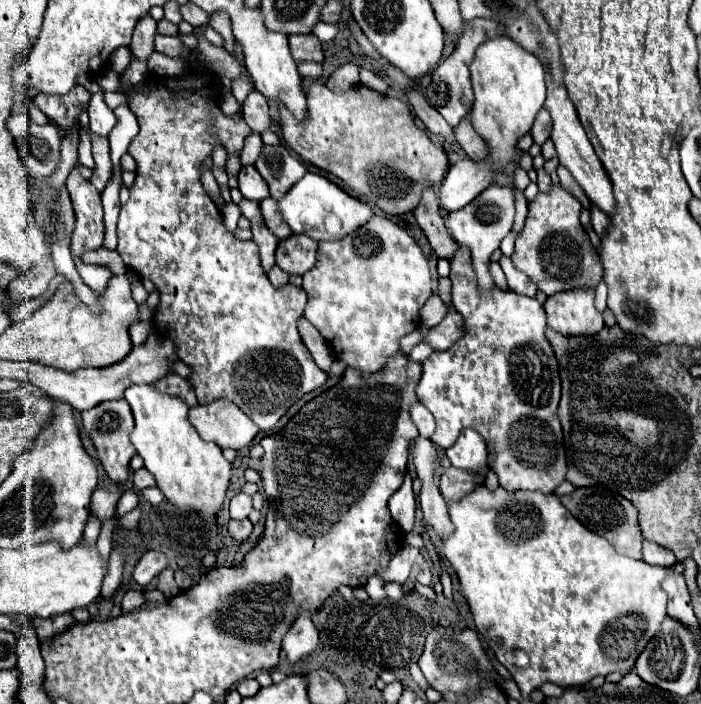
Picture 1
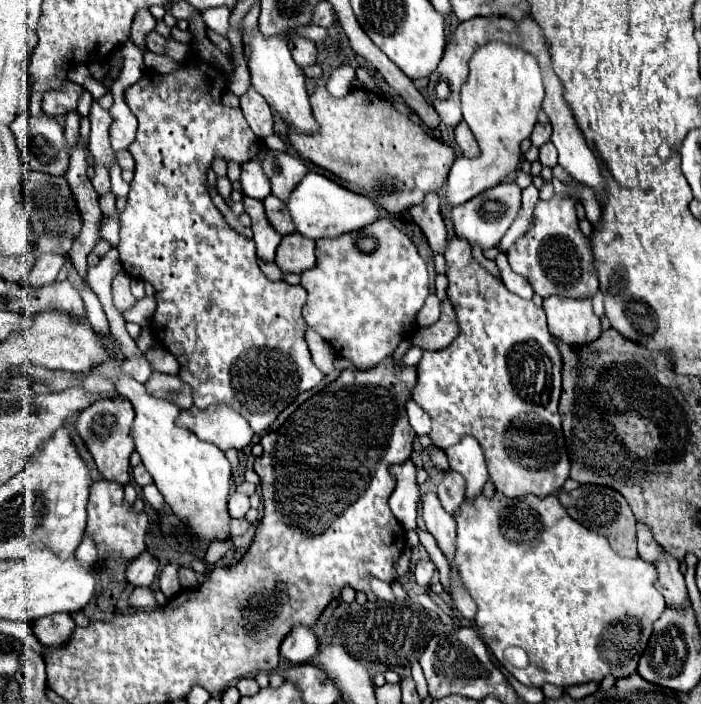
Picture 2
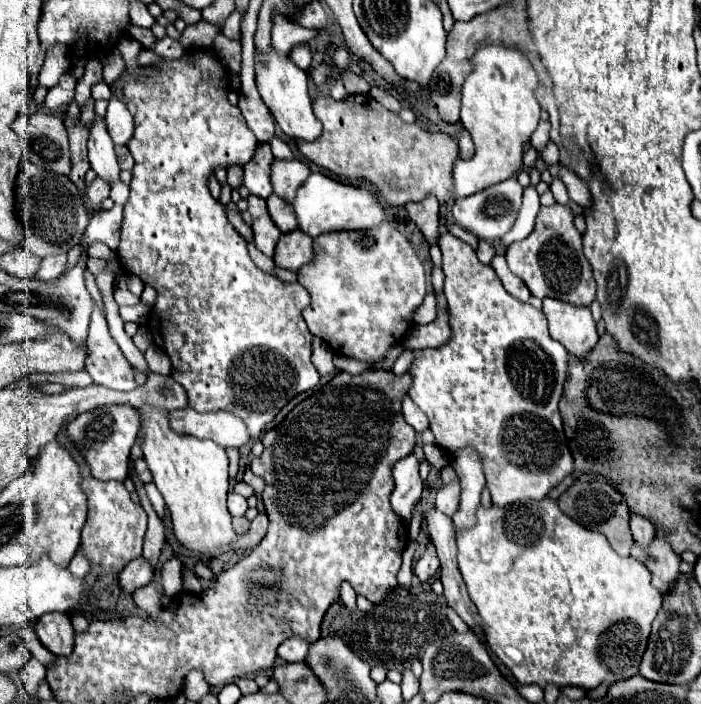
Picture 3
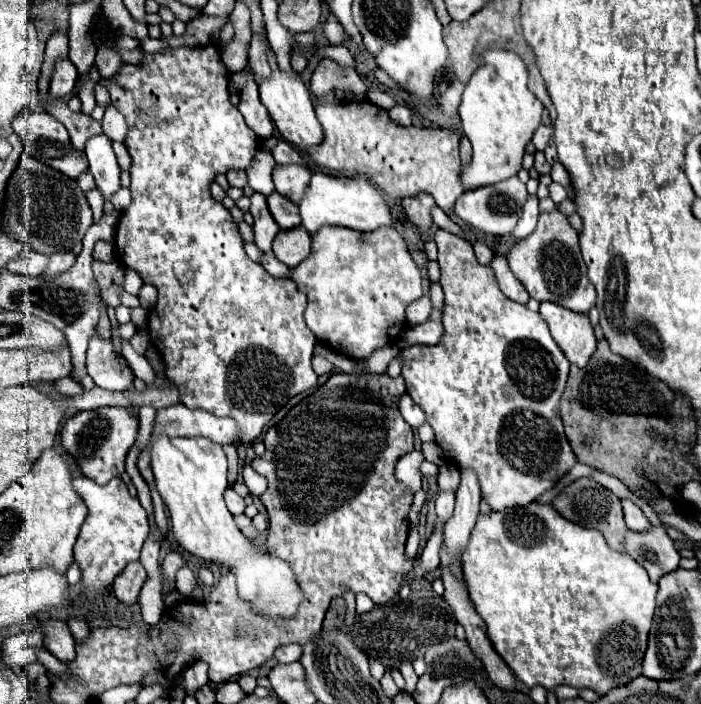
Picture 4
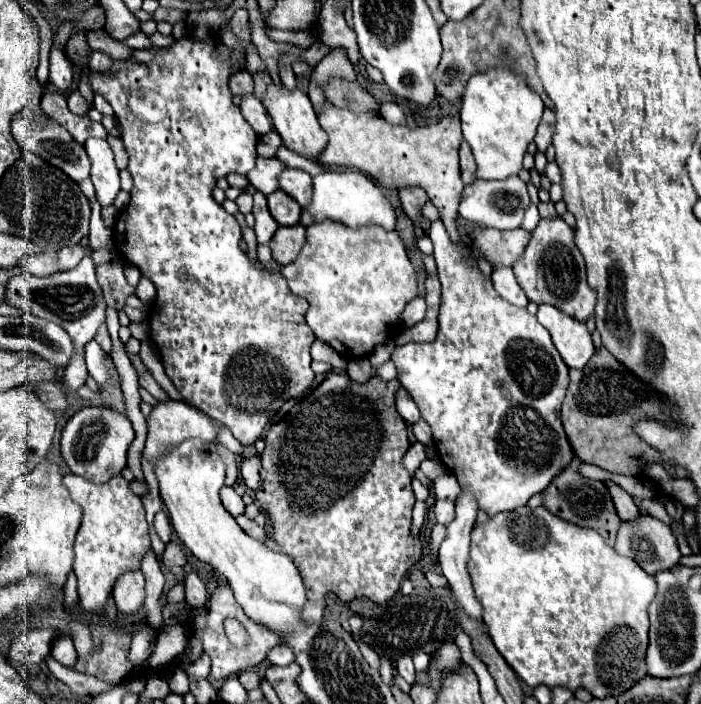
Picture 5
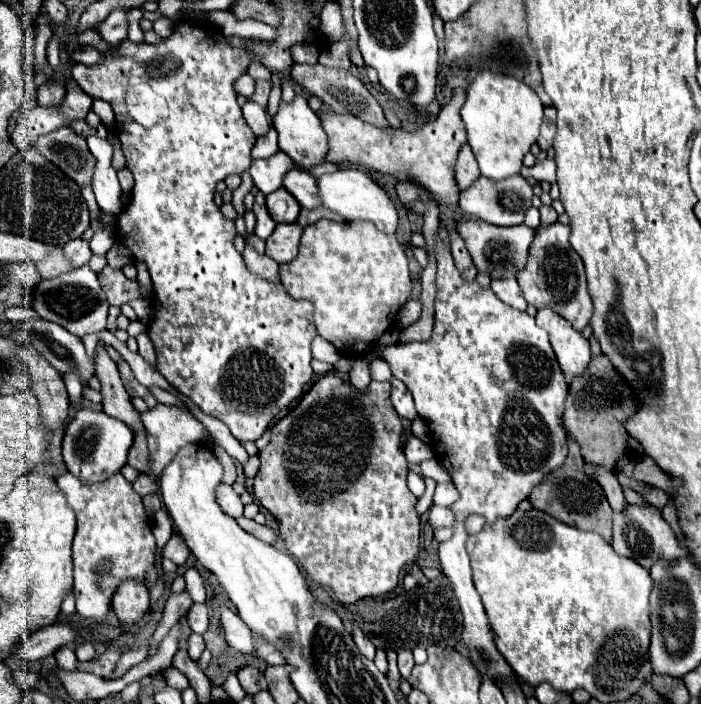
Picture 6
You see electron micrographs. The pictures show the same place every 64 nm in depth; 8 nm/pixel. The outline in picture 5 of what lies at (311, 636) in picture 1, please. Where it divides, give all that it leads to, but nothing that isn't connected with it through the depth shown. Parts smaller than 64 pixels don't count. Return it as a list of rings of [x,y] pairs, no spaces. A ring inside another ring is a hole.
[[[276,646],[272,652],[268,652],[268,660],[278,666],[288,666],[294,662],[294,650],[288,646]]]

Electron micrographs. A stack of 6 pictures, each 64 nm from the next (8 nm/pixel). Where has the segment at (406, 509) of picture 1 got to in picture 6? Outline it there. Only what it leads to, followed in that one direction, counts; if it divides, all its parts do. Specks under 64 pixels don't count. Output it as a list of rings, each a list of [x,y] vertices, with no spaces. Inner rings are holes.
[[[410,436],[410,438],[406,440],[406,444],[404,444],[404,452],[406,452],[406,460],[408,460],[408,464],[420,464],[422,460],[434,456],[432,448],[430,448],[428,444],[420,442],[416,436]]]

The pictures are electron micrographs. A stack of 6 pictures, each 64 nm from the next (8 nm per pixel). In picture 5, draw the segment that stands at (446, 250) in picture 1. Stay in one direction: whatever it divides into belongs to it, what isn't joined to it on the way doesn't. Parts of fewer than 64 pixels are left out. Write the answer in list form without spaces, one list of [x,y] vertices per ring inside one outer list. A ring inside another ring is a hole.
[[[410,188],[410,190],[400,190],[400,202],[402,202],[402,208],[406,212],[406,216],[412,220],[412,222],[422,222],[424,216],[422,216],[422,206],[426,202],[430,202],[428,194],[420,188]]]

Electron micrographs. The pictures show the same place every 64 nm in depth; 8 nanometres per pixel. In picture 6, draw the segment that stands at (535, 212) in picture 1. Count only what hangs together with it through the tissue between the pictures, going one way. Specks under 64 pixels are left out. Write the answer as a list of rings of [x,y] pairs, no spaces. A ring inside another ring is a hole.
[[[554,222],[550,226],[538,226],[534,242],[528,250],[528,264],[516,274],[516,280],[528,304],[536,308],[548,306],[560,316],[564,316],[568,322],[572,322],[574,328],[582,330],[592,316],[592,298],[588,294],[582,258],[576,250],[570,248],[568,238],[570,226],[566,224]]]

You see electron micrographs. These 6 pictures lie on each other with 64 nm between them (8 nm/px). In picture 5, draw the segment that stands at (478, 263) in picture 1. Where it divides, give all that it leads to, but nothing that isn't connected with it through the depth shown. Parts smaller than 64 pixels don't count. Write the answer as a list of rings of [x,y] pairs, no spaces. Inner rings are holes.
[[[506,178],[506,180],[496,180],[496,182],[484,182],[484,184],[468,184],[462,192],[462,200],[460,200],[460,208],[458,214],[480,226],[480,228],[494,228],[494,230],[514,230],[522,224],[522,216],[524,210],[528,208],[530,198],[528,198],[528,190],[526,184],[518,178]]]

